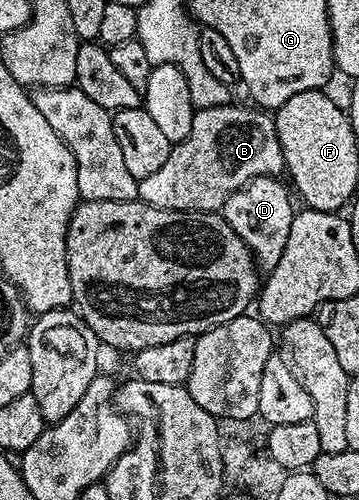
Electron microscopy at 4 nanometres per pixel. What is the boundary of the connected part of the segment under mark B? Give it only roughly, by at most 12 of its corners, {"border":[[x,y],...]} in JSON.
{"border":[[228,103],[139,182],[158,209],[214,213],[284,172],[275,118]]}

